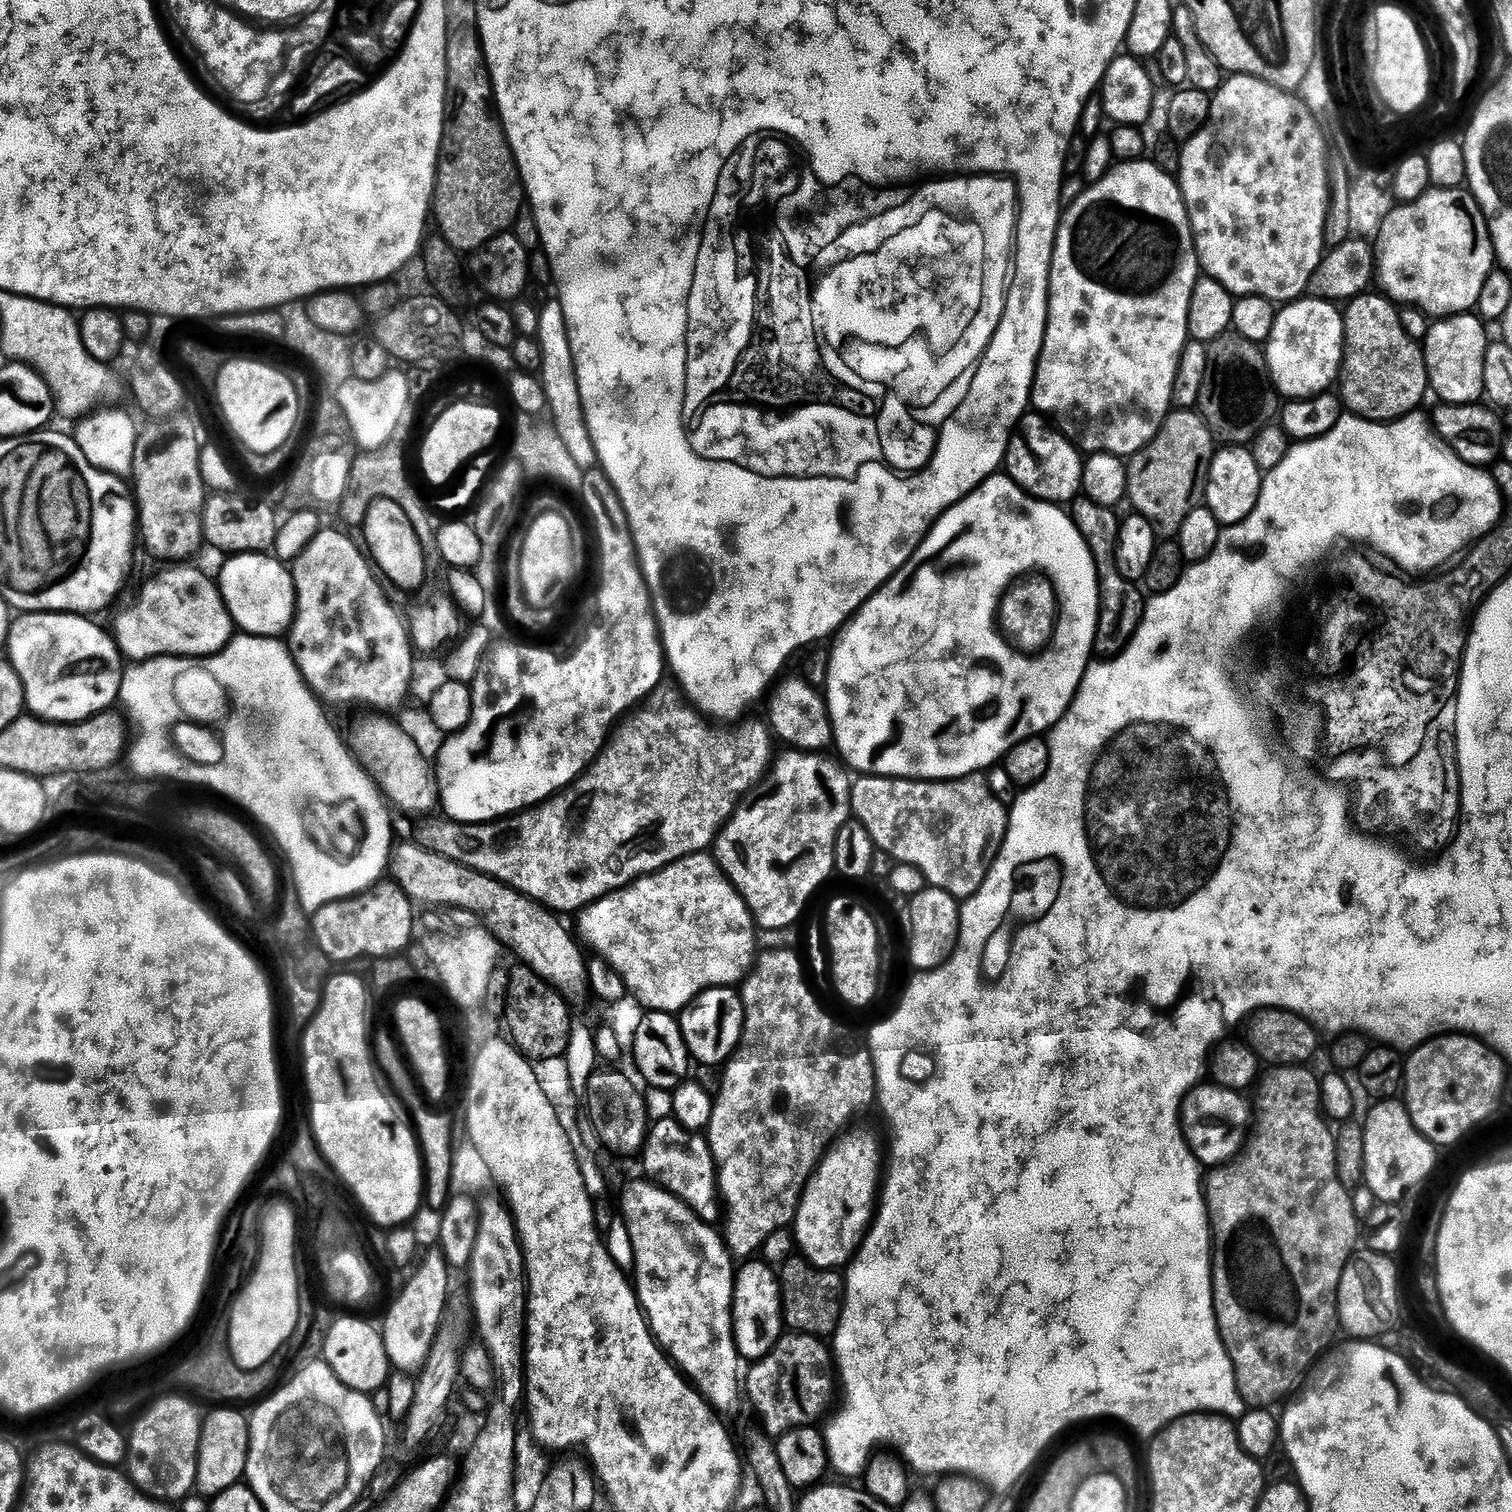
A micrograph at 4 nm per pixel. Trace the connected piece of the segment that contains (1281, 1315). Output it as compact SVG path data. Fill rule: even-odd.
M1308 1066L1291 1068L1273 1067L1272 1072L1259 1081L1254 1095L1254 1135L1244 1145L1244 1151L1235 1160L1213 1168L1207 1173L1204 1200L1208 1203L1208 1221L1212 1227L1212 1297L1216 1321L1222 1342L1230 1354L1230 1362L1236 1375L1236 1389L1245 1405L1252 1410L1268 1410L1292 1387L1305 1379L1306 1373L1333 1347L1332 1339L1340 1328L1340 1315L1336 1309L1336 1295L1348 1261L1357 1251L1356 1239L1360 1236L1360 1224L1356 1221L1356 1208L1352 1205L1353 1193L1339 1181L1336 1165L1336 1137L1328 1129L1329 1121L1321 1109L1321 1077L1315 1076Z

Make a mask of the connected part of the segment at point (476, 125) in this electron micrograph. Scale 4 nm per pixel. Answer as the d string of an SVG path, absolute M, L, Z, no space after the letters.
M475 35L461 40L449 39L446 54L448 75L448 107L444 117L444 137L440 143L440 161L436 167L436 193L432 195L431 215L437 224L439 235L457 253L475 254L479 248L491 242L500 232L509 231L520 216L520 207L525 207L524 186L520 182L520 171L508 145L504 129L500 127L494 111L492 77L484 63L484 49Z

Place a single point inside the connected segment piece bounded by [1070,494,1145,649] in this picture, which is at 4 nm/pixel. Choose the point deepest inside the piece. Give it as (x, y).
(1121, 609)

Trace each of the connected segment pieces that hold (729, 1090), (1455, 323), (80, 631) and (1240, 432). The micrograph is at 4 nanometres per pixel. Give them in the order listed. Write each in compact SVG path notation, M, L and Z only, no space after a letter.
M784 948L763 952L755 957L739 989L744 1003L744 1033L739 1048L723 1069L720 1093L715 1093L712 1117L706 1129L718 1173L718 1192L732 1196L736 1212L756 1208L760 1200L776 1196L780 1188L788 1189L788 1184L803 1191L820 1161L841 1139L843 1128L877 1103L876 1071L867 1043L824 1012L815 994L808 989L804 968L794 953Z
M1476 314L1437 319L1422 340L1428 383L1445 404L1474 404L1484 396L1484 362L1490 337L1485 321Z
M26 612L17 617L8 626L6 660L24 687L24 703L31 715L54 724L78 724L81 720L107 713L107 708L119 701L122 657L115 639L92 621L95 619L71 612Z
M1225 334L1208 344L1206 378L1198 411L1217 441L1228 446L1248 446L1278 416L1278 393L1270 383L1268 357L1261 345L1235 334Z

